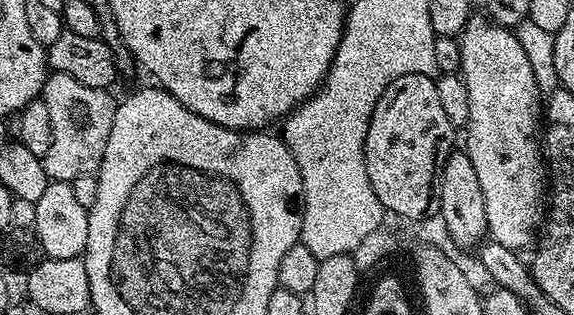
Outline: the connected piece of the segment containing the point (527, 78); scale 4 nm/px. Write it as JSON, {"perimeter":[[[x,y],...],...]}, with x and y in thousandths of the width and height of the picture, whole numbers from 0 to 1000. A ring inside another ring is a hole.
{"perimeter":[[[836,54],[819,57],[810,76],[808,98],[800,114],[803,143],[803,222],[800,229],[803,254],[814,270],[814,308],[821,308],[821,359],[817,387],[807,406],[810,425],[810,457],[807,476],[812,492],[821,498],[821,524],[828,524],[828,552],[834,562],[834,587],[841,600],[841,638],[848,648],[848,746],[854,762],[880,778],[883,790],[897,800],[913,800],[913,784],[927,787],[939,737],[946,721],[946,698],[953,683],[953,530],[939,489],[939,419],[946,403],[946,292],[943,276],[934,263],[932,232],[925,219],[925,203],[913,168],[911,149],[901,127],[899,108],[889,89],[869,86],[861,79],[850,57]]]}

